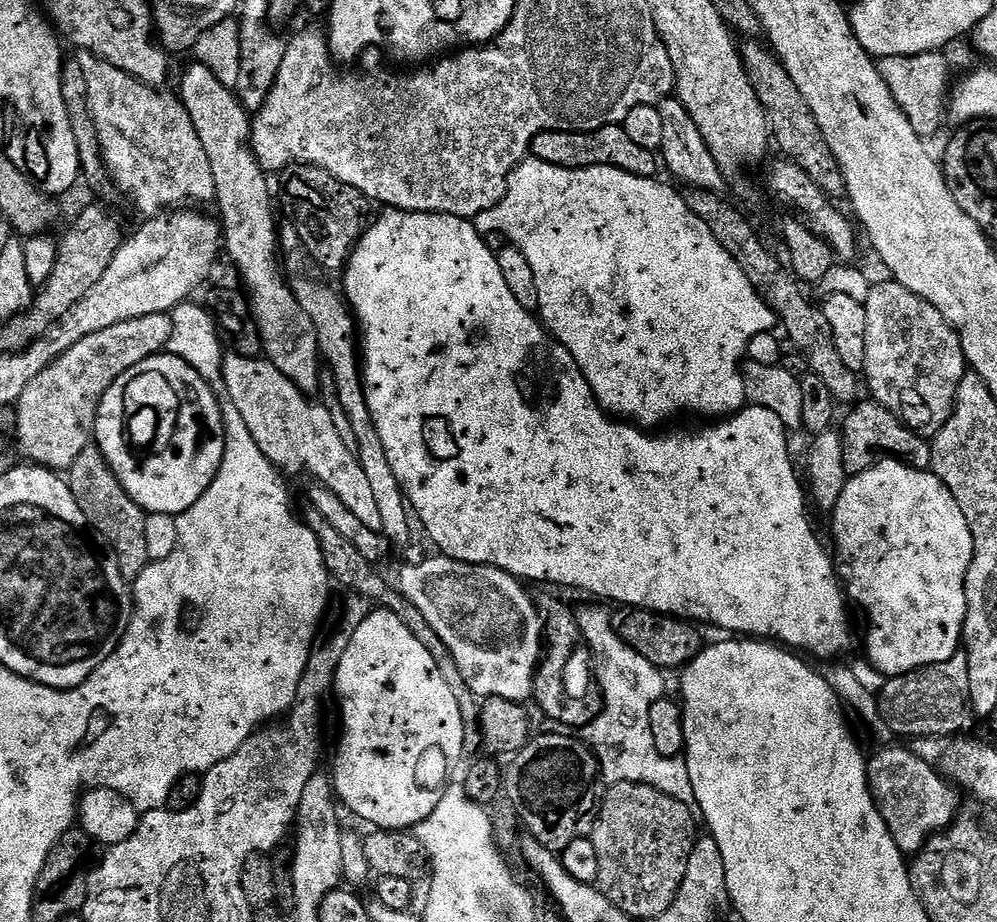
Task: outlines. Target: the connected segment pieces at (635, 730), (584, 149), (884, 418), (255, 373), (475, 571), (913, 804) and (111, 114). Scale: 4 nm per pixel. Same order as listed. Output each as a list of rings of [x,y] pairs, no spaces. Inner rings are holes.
[[[588,602],[581,612],[575,613],[576,621],[580,627],[580,632],[584,640],[588,643],[594,660],[594,671],[599,683],[601,693],[604,698],[604,709],[600,711],[600,716],[594,718],[582,730],[583,739],[595,754],[600,765],[603,779],[612,784],[622,782],[634,782],[635,784],[648,784],[652,788],[662,790],[668,796],[673,796],[676,800],[681,800],[683,804],[693,803],[692,787],[690,786],[690,774],[688,766],[683,759],[664,757],[655,748],[654,738],[651,734],[650,710],[656,702],[666,696],[664,690],[665,673],[659,668],[655,668],[650,661],[642,658],[642,654],[634,651],[622,637],[618,635],[616,629],[612,627],[613,613],[607,612],[607,607],[596,602]]]
[[[611,124],[605,128],[598,130],[590,130],[589,132],[567,132],[566,130],[546,130],[542,134],[538,134],[532,143],[531,155],[537,160],[546,162],[550,166],[558,166],[559,168],[593,168],[594,166],[610,166],[617,168],[623,172],[629,172],[635,176],[655,177],[656,160],[658,164],[657,153],[650,150],[642,150],[642,146],[638,146],[629,136],[626,130],[619,124]]]
[[[857,403],[852,413],[844,420],[842,437],[844,441],[845,470],[848,476],[857,476],[875,466],[882,459],[900,460],[912,468],[925,470],[932,467],[932,446],[914,428],[909,428],[889,408],[878,403]],[[857,407],[857,408],[856,408]],[[856,408],[856,409],[855,409]]]
[[[231,354],[225,355],[222,360],[222,376],[226,381],[228,379],[228,392],[231,404],[236,407],[238,414],[242,414],[242,422],[246,422],[246,430],[254,434],[254,442],[258,442],[258,450],[268,456],[268,460],[281,473],[300,472],[305,468],[312,475],[313,481],[324,484],[346,506],[350,506],[357,518],[365,526],[370,526],[370,530],[382,533],[381,511],[378,510],[377,499],[374,498],[373,491],[370,488],[369,479],[366,478],[365,471],[360,465],[357,453],[344,441],[344,436],[340,433],[340,428],[336,425],[336,420],[320,404],[315,404],[315,399],[309,398],[305,392],[298,390],[278,366],[271,364],[267,358],[259,358],[252,354]]]
[[[436,554],[436,557],[424,560],[418,564],[404,567],[400,572],[400,582],[398,581],[399,592],[410,600],[422,612],[426,621],[434,628],[434,632],[442,638],[442,642],[449,648],[450,654],[453,655],[454,662],[460,671],[459,679],[464,682],[465,686],[479,698],[497,696],[498,698],[519,698],[521,701],[528,702],[534,696],[534,673],[542,659],[542,641],[546,636],[546,628],[542,623],[542,612],[536,609],[536,604],[532,601],[532,596],[527,592],[525,585],[511,576],[509,572],[502,571],[498,567],[486,564],[468,564],[458,562],[456,559],[450,559],[443,554]]]
[[[884,746],[873,756],[867,757],[868,785],[872,791],[872,797],[876,803],[876,809],[882,814],[894,842],[905,854],[916,854],[923,848],[932,836],[943,832],[954,820],[956,813],[956,792],[957,789],[933,765],[925,762],[923,756],[916,755],[911,747],[894,748],[895,746]]]
[[[81,51],[79,53],[78,59],[80,61],[80,65],[82,66],[82,74],[86,74],[86,90],[88,91],[88,109],[90,110],[90,114],[92,115],[92,121],[94,122],[94,126],[96,127],[96,143],[100,149],[101,157],[106,165],[106,171],[111,177],[113,181],[118,180],[119,186],[132,198],[133,202],[136,203],[136,208],[141,212],[144,218],[159,216],[165,210],[175,209],[177,206],[184,206],[187,200],[209,200],[209,202],[215,201],[216,199],[216,187],[214,186],[214,178],[212,177],[212,171],[210,170],[210,158],[206,158],[206,150],[202,150],[202,138],[198,138],[198,130],[194,130],[194,122],[190,122],[190,114],[184,108],[184,104],[181,102],[179,95],[173,94],[172,96],[168,92],[160,92],[164,90],[157,90],[151,84],[143,84],[141,80],[135,80],[133,76],[130,74],[126,74],[122,70],[118,70],[118,66],[114,66],[110,62],[106,62],[105,60],[100,59],[98,56],[92,55],[90,52]]]

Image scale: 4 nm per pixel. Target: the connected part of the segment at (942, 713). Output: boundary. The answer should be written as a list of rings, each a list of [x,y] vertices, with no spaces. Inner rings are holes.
[[[957,654],[941,664],[931,664],[929,668],[915,668],[901,676],[883,681],[884,689],[878,692],[879,709],[889,728],[897,737],[908,736],[912,740],[925,738],[952,738],[974,720],[972,695],[970,694],[970,666],[967,655]]]

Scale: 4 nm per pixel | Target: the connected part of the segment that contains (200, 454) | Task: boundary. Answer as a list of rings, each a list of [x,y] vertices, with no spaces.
[[[157,354],[146,357],[142,362],[135,364],[130,370],[123,372],[108,387],[106,394],[100,399],[100,405],[96,411],[96,427],[94,429],[95,443],[99,445],[106,462],[112,468],[112,472],[117,476],[118,482],[125,488],[126,494],[140,508],[143,508],[146,513],[166,514],[167,516],[175,517],[180,516],[186,510],[190,510],[190,506],[194,506],[194,502],[198,502],[198,498],[202,498],[202,494],[206,494],[210,482],[214,482],[214,478],[222,466],[222,458],[224,457],[224,413],[222,411],[221,401],[216,401],[216,396],[212,393],[212,388],[213,385],[209,381],[203,380],[185,360],[180,360],[177,356],[171,354]]]

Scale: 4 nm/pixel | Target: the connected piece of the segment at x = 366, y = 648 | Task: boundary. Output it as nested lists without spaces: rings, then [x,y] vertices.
[[[375,610],[365,618],[361,624],[357,623],[352,629],[352,636],[348,640],[346,650],[338,662],[336,683],[334,685],[334,700],[340,703],[340,741],[336,744],[336,757],[332,760],[330,779],[339,803],[344,804],[360,820],[372,824],[376,830],[412,830],[420,824],[438,806],[442,789],[449,783],[448,767],[452,759],[464,748],[464,712],[460,709],[460,700],[452,689],[453,681],[442,676],[433,655],[414,638],[403,624],[400,617],[385,610]]]

